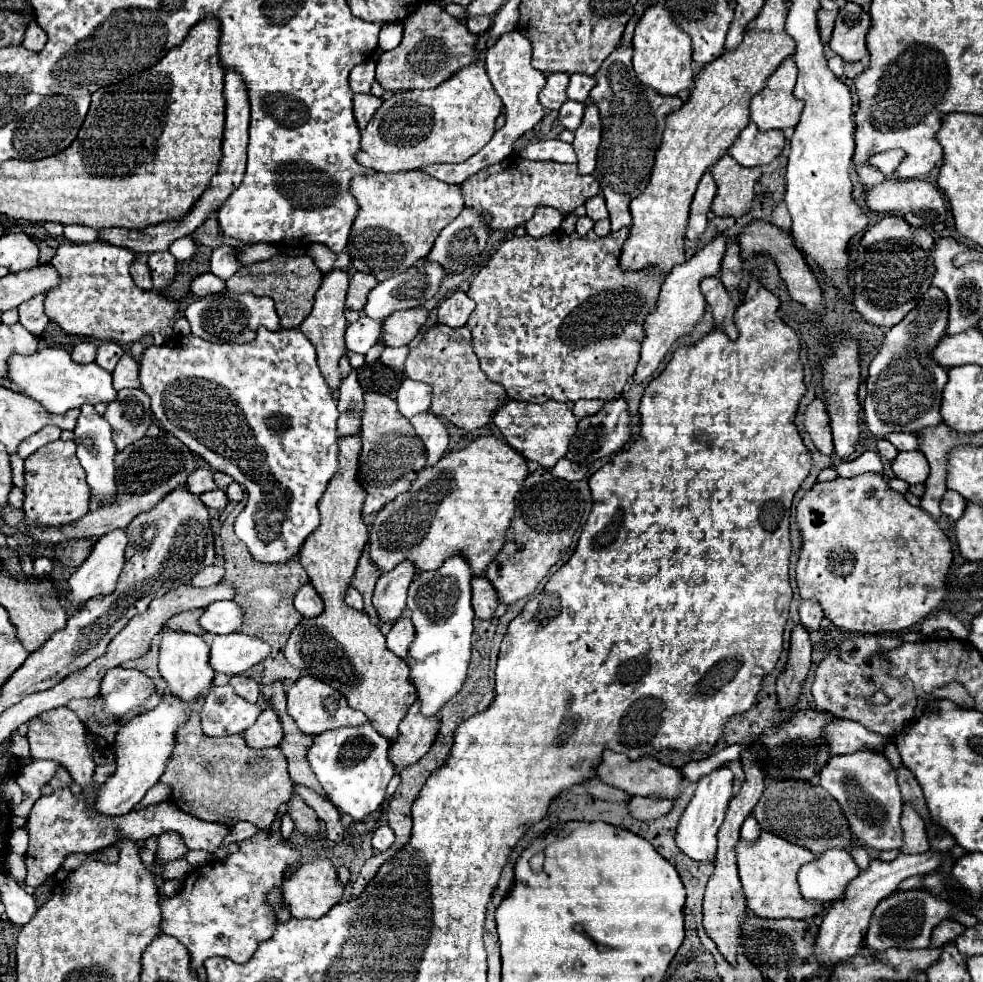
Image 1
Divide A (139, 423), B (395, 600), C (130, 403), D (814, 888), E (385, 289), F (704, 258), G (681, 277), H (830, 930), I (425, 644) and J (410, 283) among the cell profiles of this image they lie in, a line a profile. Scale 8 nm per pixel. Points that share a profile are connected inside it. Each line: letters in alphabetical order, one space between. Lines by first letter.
A C
B
D
E J
F G
H
I

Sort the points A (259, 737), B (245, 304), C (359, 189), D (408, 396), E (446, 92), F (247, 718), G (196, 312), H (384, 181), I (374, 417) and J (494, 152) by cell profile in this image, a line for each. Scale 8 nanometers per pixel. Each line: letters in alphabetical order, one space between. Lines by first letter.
A
B G
C H
D
E
F
I
J

